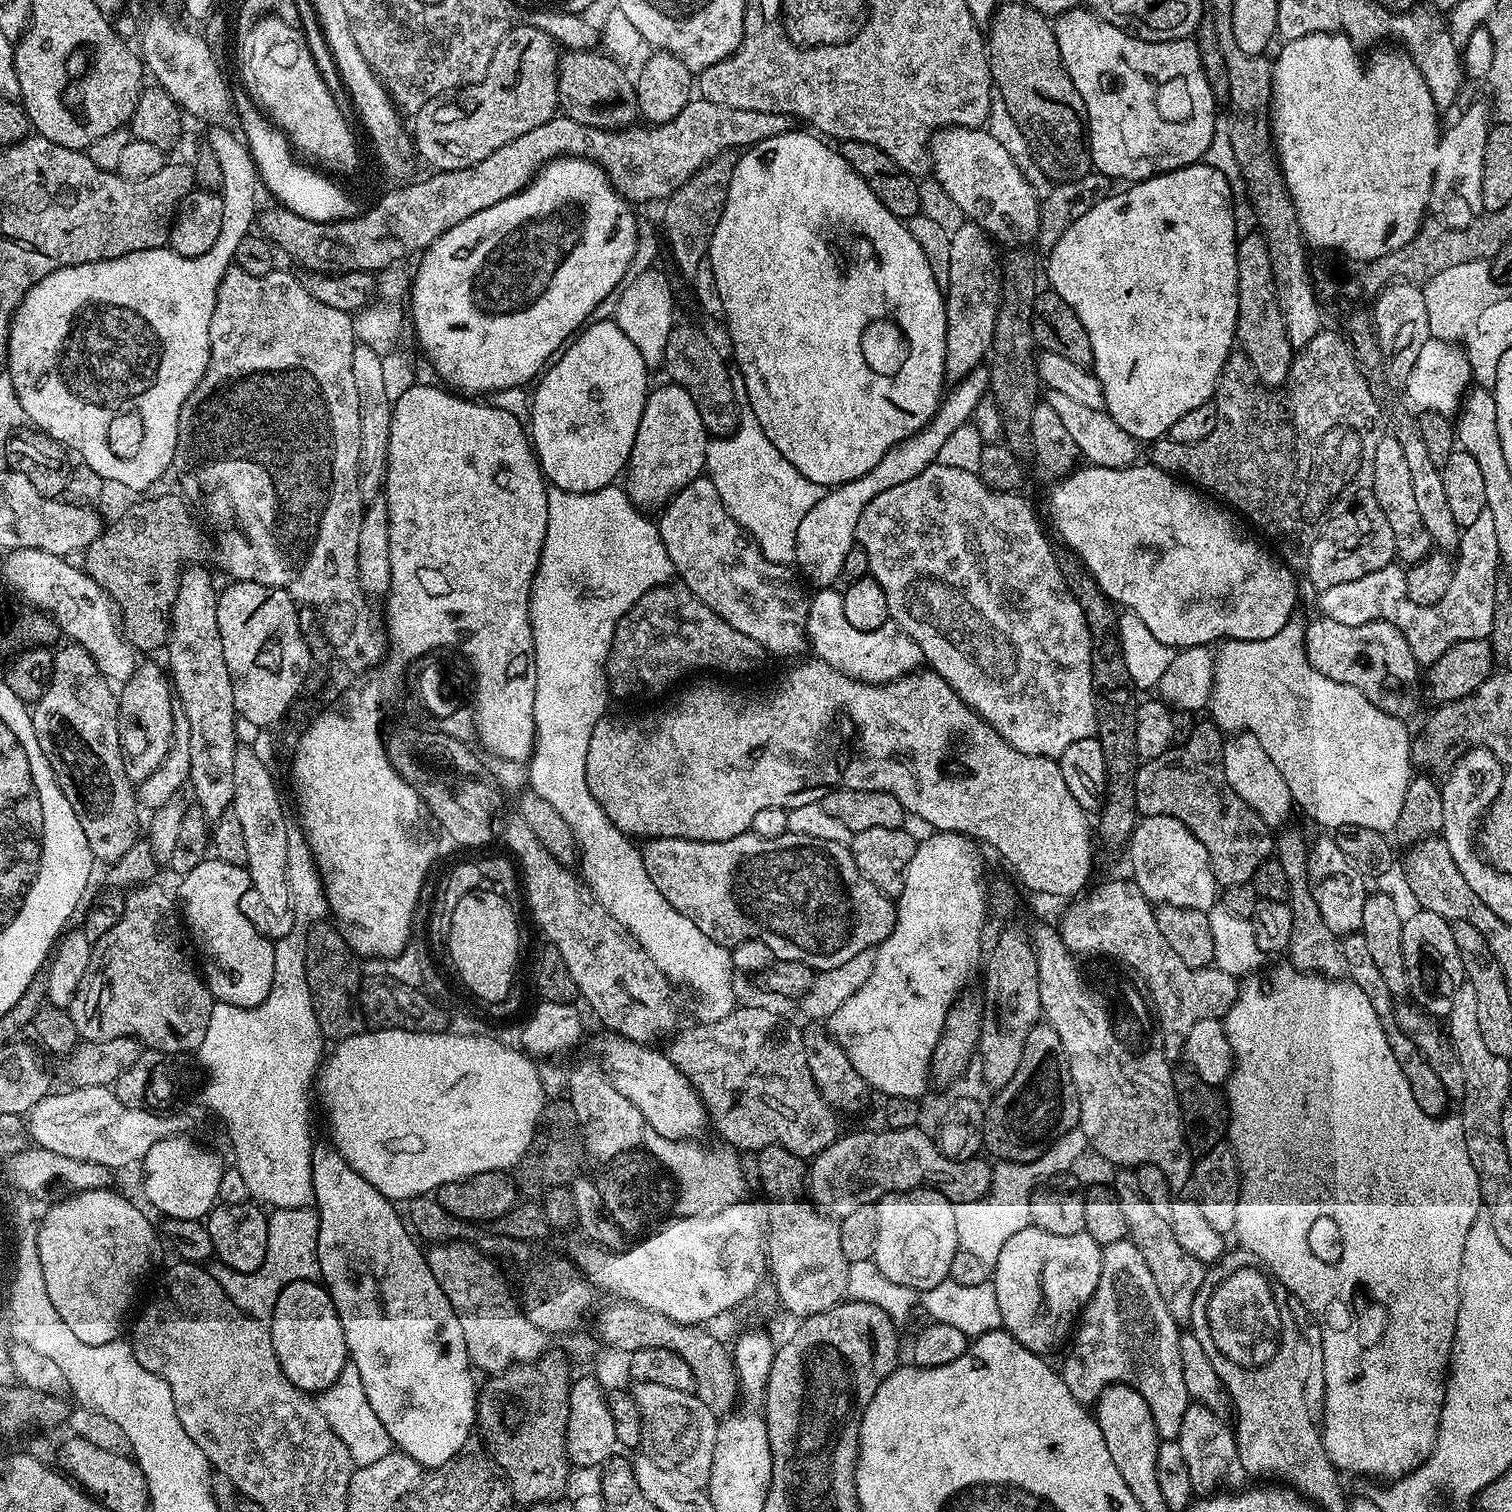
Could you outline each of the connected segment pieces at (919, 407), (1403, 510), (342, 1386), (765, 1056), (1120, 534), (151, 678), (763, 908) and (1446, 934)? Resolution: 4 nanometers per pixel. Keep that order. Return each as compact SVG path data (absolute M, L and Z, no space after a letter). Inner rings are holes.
M793 130L786 134L778 134L774 138L766 138L762 142L753 144L751 148L740 152L740 161L734 166L734 174L730 178L730 190L726 194L726 206L722 210L722 218L718 218L714 238L708 247L708 260L713 266L719 297L722 298L723 323L728 324L728 336L732 339L732 352L736 355L735 367L742 374L746 386L747 407L754 410L754 418L758 418L758 426L762 426L766 438L770 438L770 442L774 442L778 454L782 454L782 458L786 458L786 462L790 462L790 466L794 466L794 470L798 470L798 474L810 478L810 482L821 486L835 486L850 482L854 478L862 478L862 474L874 470L874 466L878 466L878 462L882 462L882 456L888 450L924 429L934 418L936 411L940 409L940 401L946 391L946 377L944 375L944 367L946 366L946 306L944 305L945 293L938 286L938 282L934 282L934 274L930 274L930 262L926 262L926 254L922 254L922 246L918 246L918 242L914 242L914 234L910 234L907 223L901 220L899 216L890 214L890 210L886 210L886 206L882 206L882 202L878 202L874 190L870 190L868 183L848 165L846 158L842 158L839 151L831 143L825 142L819 135L811 135L807 136L804 132Z
M1386 434L1382 438L1382 442L1378 442L1374 454L1374 478L1370 492L1371 495L1378 498L1378 506L1382 506L1382 514L1386 514L1386 518L1390 522L1390 530L1394 534L1396 560L1401 565L1411 566L1428 557L1433 551L1434 545L1426 530L1426 522L1422 522L1422 514L1418 514L1410 469L1406 462L1406 450L1402 450L1398 438L1394 438L1390 434Z
M351 1362L345 1364L336 1381L326 1391L319 1393L318 1403L326 1422L330 1422L330 1430L334 1430L334 1434L346 1442L353 1465L370 1466L370 1462L378 1462L378 1458L386 1458L386 1454L393 1451L394 1445L390 1434L386 1434L386 1426L378 1422L378 1414L374 1414L374 1409L370 1407L366 1390L362 1390L358 1366Z
M737 1006L726 1018L713 1024L697 1023L696 1028L681 1027L668 1041L666 1054L670 1062L699 1092L700 1101L708 1111L711 1127L721 1136L725 1145L741 1153L755 1154L766 1146L782 1146L790 1154L801 1158L816 1156L841 1135L841 1117L830 1107L818 1090L810 1074L804 1049L804 1033L787 1024L776 1012L768 1008Z
M1137 462L1130 465L1129 468L1080 466L1067 473L1061 480L1064 481L1054 485L1048 492L1048 516L1052 519L1053 530L1060 535L1060 540L1064 543L1063 547L1083 564L1084 569L1092 575L1094 582L1098 582L1098 586L1108 595L1108 599L1112 601L1113 605L1119 606L1121 609L1124 607L1124 610L1131 615L1142 618L1146 628L1167 648L1183 650L1212 646L1223 640L1274 638L1274 634L1278 634L1278 630L1282 630L1282 626L1286 626L1288 619L1297 611L1296 580L1292 577L1295 576L1293 569L1279 559L1272 560L1271 554L1266 549L1260 548L1259 542L1239 524L1241 521L1235 511L1228 510L1228 513L1224 513L1225 509L1215 499L1209 498L1203 491L1189 486L1173 473L1163 472L1161 468L1154 467L1151 462L1144 462L1144 464Z
M137 663L136 673L119 689L120 747L125 754L124 769L129 780L139 782L163 762L172 744L174 730L174 688L165 669L156 664Z
M746 830L737 836L729 836L722 842L706 842L703 838L695 840L658 838L657 840L649 839L645 844L648 845L643 845L642 855L646 874L650 874L650 882L654 882L654 886L658 886L658 890L662 890L662 898L666 898L666 902L670 902L670 906L674 906L674 910L678 910L678 914L686 914L686 918L690 918L690 922L694 922L694 926L698 926L698 930L702 930L702 934L706 934L706 938L719 944L727 945L728 940L732 940L731 942L745 941L754 933L755 939L761 940L766 947L773 951L776 960L793 960L808 964L813 970L823 970L842 966L842 962L850 962L850 958L854 958L854 954L871 952L879 948L881 942L892 933L898 922L898 908L893 897L878 890L878 886L874 886L874 882L870 882L870 878L866 878L862 874L862 870L858 870L852 857L852 849L848 844L826 842L822 838L806 838L802 834L794 834L789 831L785 836L778 838L762 838L756 836L751 830Z
M1416 910L1412 917L1404 920L1402 926L1402 958L1406 966L1408 996L1414 1001L1415 1007L1429 1017L1447 1018L1450 1006L1454 1006L1454 994L1458 994L1458 986L1466 983L1464 963L1454 943L1451 923L1438 914Z

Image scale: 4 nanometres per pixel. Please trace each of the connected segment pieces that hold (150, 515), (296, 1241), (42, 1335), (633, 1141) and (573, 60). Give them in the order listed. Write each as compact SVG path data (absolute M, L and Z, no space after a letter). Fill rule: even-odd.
M175 495L137 499L82 552L84 570L108 592L118 609L124 636L140 654L165 647L180 573L204 552L201 521L183 495Z
M277 1208L268 1215L266 1256L256 1271L240 1272L214 1260L209 1263L211 1276L225 1290L227 1297L247 1316L269 1321L277 1304L278 1294L294 1281L313 1280L319 1275L317 1256L318 1215L313 1209Z
M40 1290L36 1292L38 1296L34 1298L34 1304L38 1302L38 1308L34 1310L34 1320L32 1322L20 1322L20 1320L10 1321L10 1332L19 1343L31 1346L38 1350L38 1354L43 1354L46 1358L51 1358L60 1369L62 1374L66 1374L68 1392L76 1395L77 1405L98 1410L98 1414L106 1414L106 1418L118 1422L122 1426L122 1431L126 1433L126 1438L130 1438L132 1456L140 1452L140 1456L135 1460L137 1466L144 1464L141 1468L144 1476L152 1476L152 1483L148 1485L148 1499L154 1496L172 1496L172 1504L212 1504L215 1499L212 1496L212 1477L210 1475L210 1465L208 1456L202 1454L202 1450L182 1430L182 1422L178 1422L178 1414L174 1410L174 1394L170 1394L170 1386L158 1374L150 1374L136 1361L132 1353L132 1345L127 1339L121 1338L111 1340L102 1346L90 1346L86 1342L81 1342L62 1322L58 1310L54 1306L48 1306L50 1298L44 1298Z
M580 1064L568 1072L566 1096L572 1101L577 1114L587 1155L596 1160L611 1162L617 1156L641 1147L640 1139L646 1133L646 1125L642 1114L638 1114L638 1106L634 1106L630 1098L622 1098L622 1094L618 1094L618 1090L614 1090L614 1086L608 1081L603 1068L592 1064Z
M568 50L561 55L558 65L558 94L563 115L586 126L609 130L631 128L641 119L633 77L627 76L611 59L615 60L600 50Z

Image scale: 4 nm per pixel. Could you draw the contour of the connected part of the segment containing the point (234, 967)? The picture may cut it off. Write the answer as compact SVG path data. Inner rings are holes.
M212 856L199 863L190 874L181 877L179 883L180 888L176 892L182 905L187 927L188 924L190 926L189 935L192 934L200 944L202 954L200 968L213 999L219 1003L236 1005L239 1008L253 1008L260 1005L269 996L270 986L273 985L274 950L273 941L267 940L250 922L240 906L242 898L251 891L251 880L247 867L234 866L233 863L222 862Z

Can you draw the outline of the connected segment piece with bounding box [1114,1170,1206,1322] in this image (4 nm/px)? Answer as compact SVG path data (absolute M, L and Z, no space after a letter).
M1120 1170L1114 1183L1114 1191L1122 1202L1122 1210L1128 1223L1128 1239L1138 1246L1142 1258L1146 1258L1146 1267L1154 1277L1154 1286L1158 1286L1158 1294L1162 1294L1162 1302L1166 1302L1166 1310L1170 1310L1177 1322L1188 1322L1192 1318L1192 1307L1196 1301L1198 1290L1204 1281L1206 1266L1194 1258L1194 1254L1186 1254L1178 1238L1174 1238L1172 1221L1160 1217L1154 1206L1142 1198L1138 1190L1138 1178L1135 1171Z

